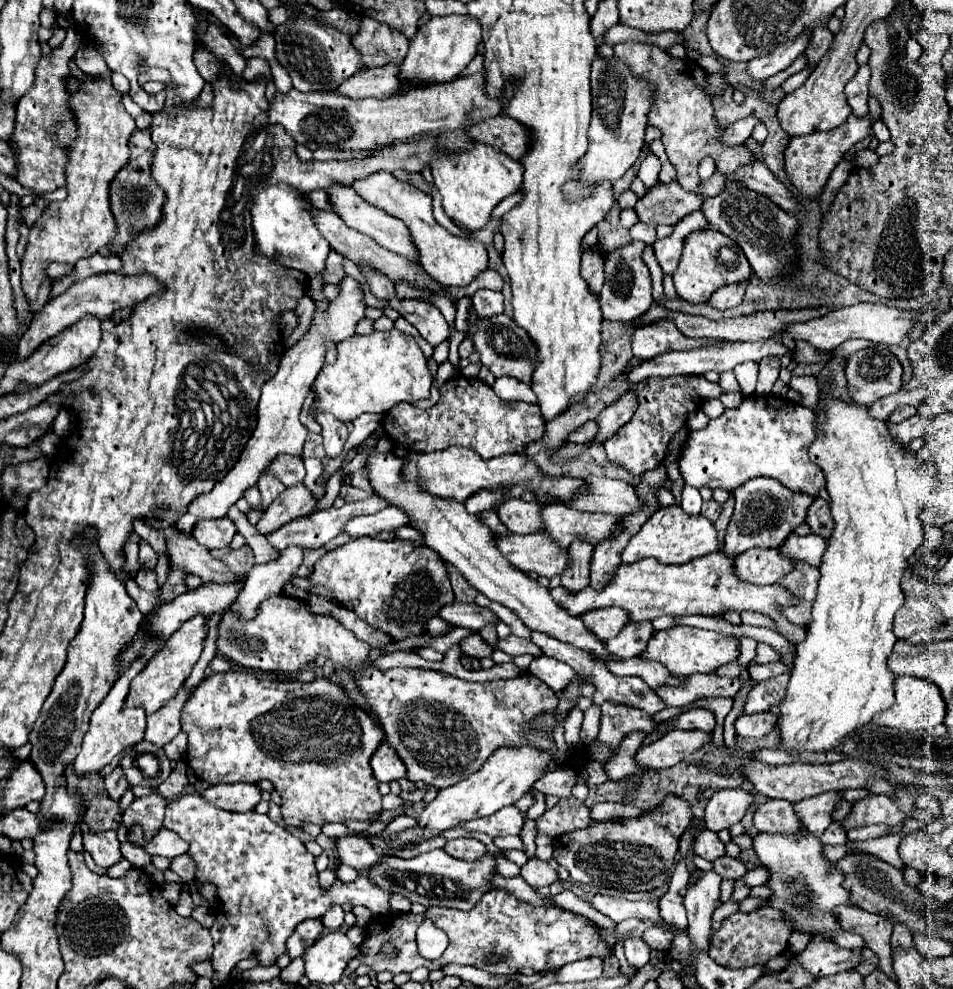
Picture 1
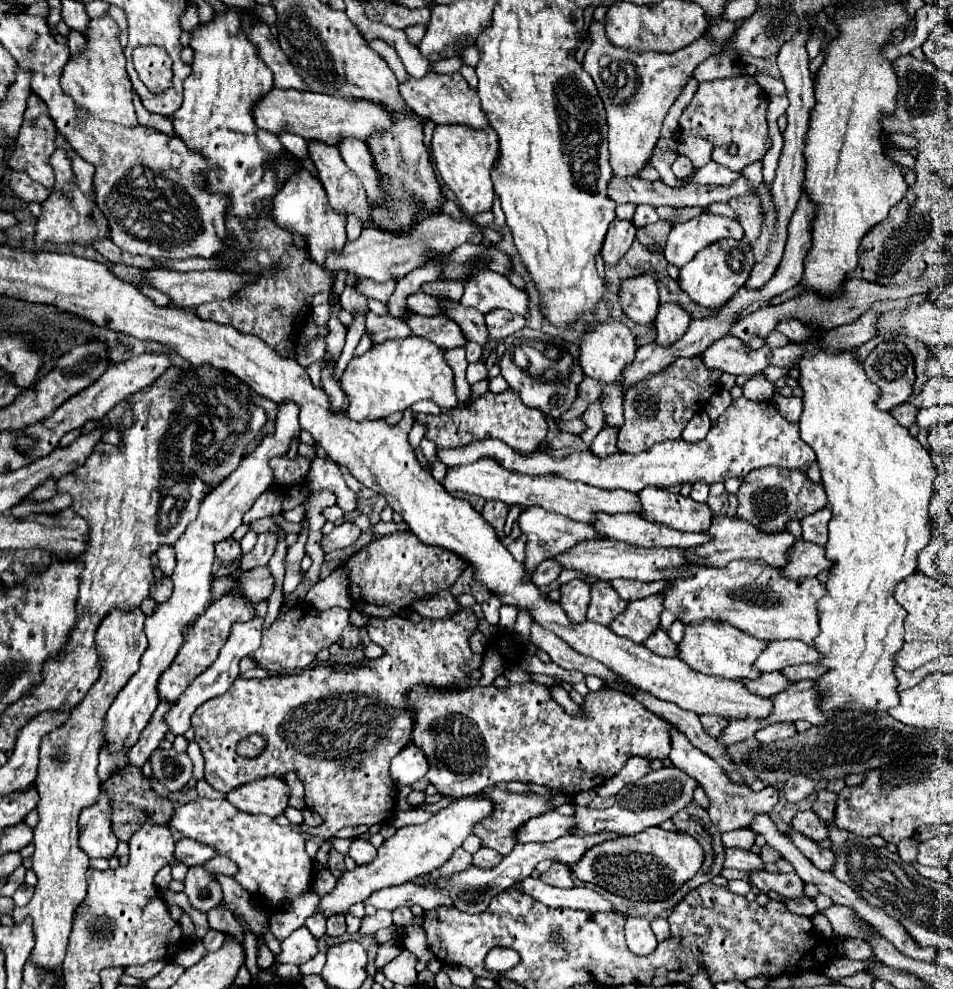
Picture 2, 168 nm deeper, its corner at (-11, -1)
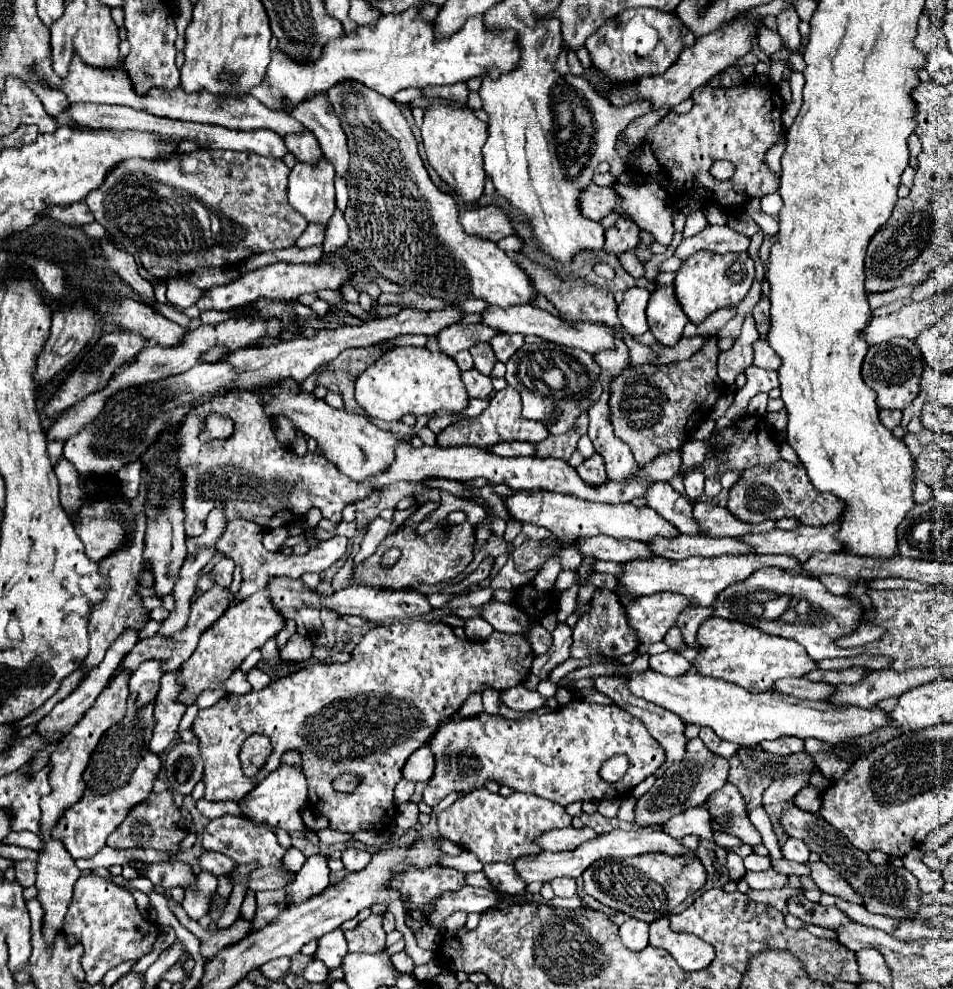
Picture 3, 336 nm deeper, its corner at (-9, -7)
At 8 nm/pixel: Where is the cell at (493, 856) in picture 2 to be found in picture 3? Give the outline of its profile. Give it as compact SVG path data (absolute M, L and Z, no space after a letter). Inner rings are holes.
M488 863L484 865L484 873L490 883L506 895L520 895L522 891L526 891L526 883L518 879L518 873L508 863Z

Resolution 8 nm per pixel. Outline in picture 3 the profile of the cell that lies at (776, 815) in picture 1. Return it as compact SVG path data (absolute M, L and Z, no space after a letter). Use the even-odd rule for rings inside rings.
M818 861L818 863L808 863L812 869L812 879L816 881L816 885L820 887L820 891L830 893L834 897L846 899L850 903L858 903L862 905L862 895L858 895L850 883L846 883L846 879L842 879L834 869L826 867L826 863Z

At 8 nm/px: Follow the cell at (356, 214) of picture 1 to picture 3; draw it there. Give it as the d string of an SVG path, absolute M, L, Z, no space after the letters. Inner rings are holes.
M302 131L302 135L298 135L298 133L284 135L284 143L286 143L288 151L294 153L296 159L304 161L304 163L316 163L322 155L318 141L308 131Z

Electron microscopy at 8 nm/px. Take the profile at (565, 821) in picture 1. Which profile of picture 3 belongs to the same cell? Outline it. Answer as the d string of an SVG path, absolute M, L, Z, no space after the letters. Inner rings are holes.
M690 739L686 743L686 759L682 759L682 763L674 763L672 765L672 773L656 779L656 785L652 785L652 789L638 799L636 803L636 825L640 827L654 827L654 825L662 825L666 823L672 815L684 813L686 809L692 809L700 803L704 803L714 791L718 791L720 787L726 785L728 781L728 769L730 763L722 757L718 759L710 759L710 751L708 747L704 747L702 739Z

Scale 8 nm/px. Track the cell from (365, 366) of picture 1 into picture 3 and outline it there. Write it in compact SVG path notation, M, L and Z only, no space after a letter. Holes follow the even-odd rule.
M394 347L372 363L356 381L356 403L374 419L400 421L404 415L434 415L442 411L462 411L470 395L462 383L462 371L448 355L418 347Z

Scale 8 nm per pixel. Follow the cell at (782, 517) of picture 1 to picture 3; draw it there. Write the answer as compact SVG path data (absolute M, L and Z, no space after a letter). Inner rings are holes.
M778 459L774 467L750 467L750 471L744 471L734 487L728 491L728 511L746 523L794 517L804 525L820 527L838 521L842 515L842 507L844 503L838 503L834 495L822 495L820 491L814 491L802 463L792 465L784 459Z

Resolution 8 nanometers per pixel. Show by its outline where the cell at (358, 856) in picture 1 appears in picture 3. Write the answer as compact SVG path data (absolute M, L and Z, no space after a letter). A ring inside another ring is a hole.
M348 847L344 853L342 853L342 863L344 863L344 869L354 873L354 871L362 871L362 867L366 867L370 863L372 855L364 849L356 849L356 847Z

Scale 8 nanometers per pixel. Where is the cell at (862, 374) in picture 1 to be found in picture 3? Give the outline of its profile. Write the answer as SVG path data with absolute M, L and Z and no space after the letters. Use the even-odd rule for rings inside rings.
M892 339L888 343L870 345L864 365L862 365L862 379L864 383L876 391L876 403L880 409L906 409L920 391L920 377L924 371L922 353L918 351L916 343L910 339Z

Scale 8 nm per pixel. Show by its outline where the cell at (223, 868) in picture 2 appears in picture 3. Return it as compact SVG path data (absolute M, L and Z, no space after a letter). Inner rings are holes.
M258 867L256 871L250 873L250 889L252 891L284 889L292 881L294 881L294 875L290 875L290 879L286 879L286 875L282 875L282 871L274 871L274 867Z

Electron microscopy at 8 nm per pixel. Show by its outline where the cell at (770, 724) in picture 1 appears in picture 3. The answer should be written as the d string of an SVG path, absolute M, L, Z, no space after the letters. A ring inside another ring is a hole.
M786 737L786 739L774 739L774 741L760 743L760 747L762 747L766 753L792 755L792 753L800 753L800 751L804 749L804 741L802 741L802 739L794 739L794 737Z

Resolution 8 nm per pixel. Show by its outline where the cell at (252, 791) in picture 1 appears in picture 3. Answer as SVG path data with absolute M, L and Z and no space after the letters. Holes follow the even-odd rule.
M280 765L274 769L270 775L266 775L242 801L240 809L246 817L256 819L260 823L272 825L272 827L282 827L286 825L286 831L307 831L309 830L302 820L302 807L308 801L308 785L306 785L306 775L302 771L302 765Z

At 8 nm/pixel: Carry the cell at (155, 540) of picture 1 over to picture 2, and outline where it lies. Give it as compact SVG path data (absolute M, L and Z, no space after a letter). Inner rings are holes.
M164 545L156 551L158 555L158 561L160 561L160 569L164 571L164 575L170 575L172 569L174 569L174 561L176 561L176 553L174 553L174 547L172 545Z

